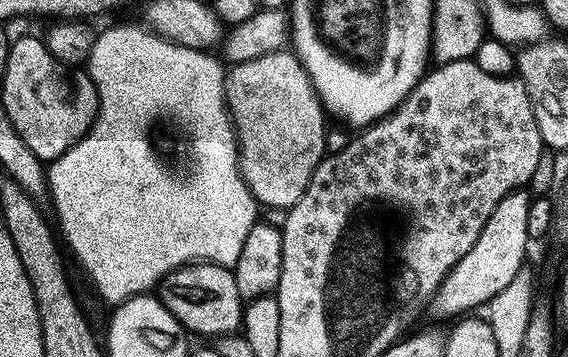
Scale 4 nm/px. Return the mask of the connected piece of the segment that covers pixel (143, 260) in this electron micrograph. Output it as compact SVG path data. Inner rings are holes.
M119 24L116 28L107 28L96 35L89 61L89 75L99 95L99 115L96 116L91 131L82 140L77 141L68 152L50 161L47 168L49 200L50 203L55 203L55 212L59 215L58 235L66 251L68 253L71 251L75 255L75 260L79 263L80 270L87 275L88 282L99 291L99 296L105 303L111 304L110 306L118 306L133 296L150 293L153 286L158 285L164 276L177 271L178 268L184 268L187 264L210 262L233 266L241 254L241 246L245 246L245 238L249 238L249 230L257 223L255 216L257 205L243 181L243 176L239 173L239 145L235 139L235 126L231 123L231 115L227 113L223 99L224 65L218 59L215 61L211 54L204 55L207 57L204 58L203 64L199 64L198 58L195 57L198 55L194 51L174 44L172 40L164 40L162 36L155 35L150 27L142 27L134 28L131 24ZM159 116L175 119L176 126L187 135L187 148L185 147L187 161L182 175L173 174L165 168L153 155L152 147L148 145L149 128L153 127L153 118Z

